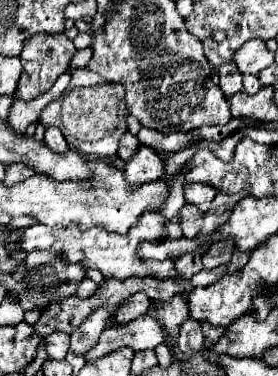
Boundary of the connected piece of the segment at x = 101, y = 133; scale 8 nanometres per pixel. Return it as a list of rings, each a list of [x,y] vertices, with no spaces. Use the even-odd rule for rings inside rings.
[[[80,68],[72,72],[72,84],[66,88],[66,92],[44,108],[40,120],[46,128],[60,128],[72,148],[86,154],[96,154],[94,158],[112,158],[118,152],[120,138],[128,132],[126,116],[128,106],[124,100],[124,86],[108,82],[88,68]],[[62,106],[66,110],[66,122],[62,118]]]

